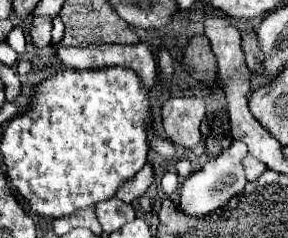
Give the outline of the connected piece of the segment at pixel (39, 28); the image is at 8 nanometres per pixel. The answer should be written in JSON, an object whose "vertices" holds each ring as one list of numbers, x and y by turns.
{"vertices":[[34,17,29,36,35,48,45,48,52,44,52,19,49,17]]}

